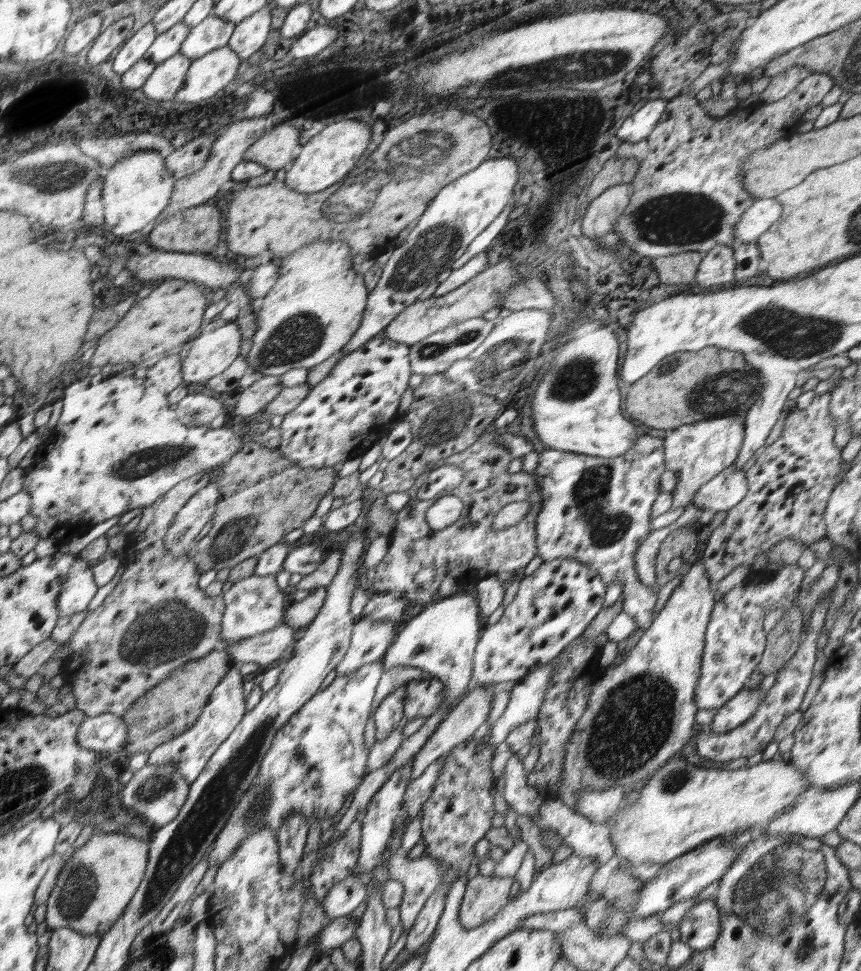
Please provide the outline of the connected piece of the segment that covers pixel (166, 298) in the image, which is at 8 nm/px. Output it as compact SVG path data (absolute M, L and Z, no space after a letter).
M170 278L154 285L149 296L136 302L136 308L132 308L124 320L116 323L99 339L87 369L123 362L132 362L136 367L150 369L161 358L178 351L202 326L206 304L210 301L208 296L204 296L203 289L194 282L178 278Z

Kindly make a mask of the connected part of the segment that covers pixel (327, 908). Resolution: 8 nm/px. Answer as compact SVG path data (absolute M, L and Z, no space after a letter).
M354 875L334 883L321 902L325 915L331 919L351 914L368 895L367 888Z

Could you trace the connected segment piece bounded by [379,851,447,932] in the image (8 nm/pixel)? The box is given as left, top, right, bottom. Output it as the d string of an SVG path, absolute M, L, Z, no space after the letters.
M388 851L382 854L379 864L390 859L389 877L397 880L404 889L402 902L399 904L400 920L403 932L408 932L414 924L420 909L433 890L441 883L447 868L441 866L442 861L432 857L408 859L405 855L396 854L390 858Z

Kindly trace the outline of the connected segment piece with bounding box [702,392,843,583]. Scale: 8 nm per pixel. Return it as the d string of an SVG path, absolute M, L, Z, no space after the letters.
M827 392L814 397L807 408L793 410L778 439L745 471L748 492L712 531L703 553L710 582L719 583L735 568L753 564L758 554L767 553L783 538L800 540L808 547L827 536L823 514L843 462L833 441L835 420L829 413L830 399Z

